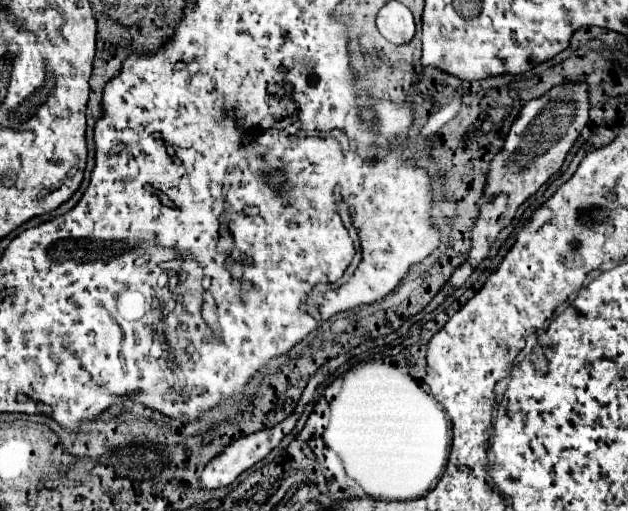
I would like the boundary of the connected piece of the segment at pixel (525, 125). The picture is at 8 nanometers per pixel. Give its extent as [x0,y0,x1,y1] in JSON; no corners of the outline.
[447,82,587,288]

